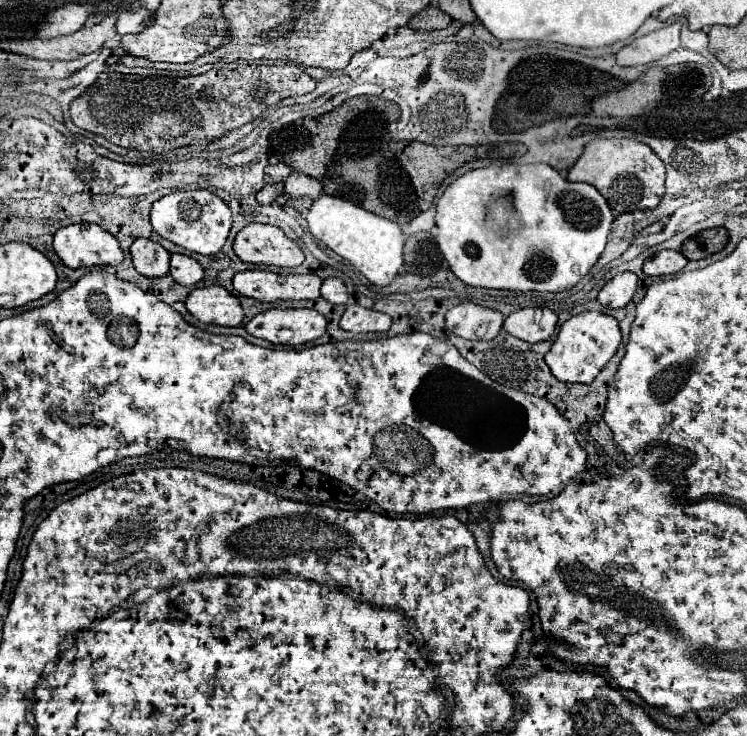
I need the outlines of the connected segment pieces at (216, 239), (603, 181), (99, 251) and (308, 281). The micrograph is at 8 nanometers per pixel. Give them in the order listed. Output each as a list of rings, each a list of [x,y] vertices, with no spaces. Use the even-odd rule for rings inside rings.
[[[185,190],[159,198],[151,210],[151,224],[161,238],[197,254],[219,254],[231,228],[229,206],[209,190]]]
[[[595,138],[595,140],[591,140],[585,146],[585,152],[581,154],[581,158],[569,170],[567,180],[569,182],[587,182],[587,184],[595,186],[609,202],[609,208],[613,210],[615,216],[623,214],[623,212],[633,212],[633,210],[655,208],[665,194],[665,166],[657,158],[657,154],[647,148],[647,144],[633,140],[633,138]]]
[[[71,224],[59,228],[53,238],[53,248],[67,268],[83,266],[115,266],[123,260],[123,250],[115,236],[101,230],[97,224]]]
[[[265,270],[237,272],[233,288],[237,294],[259,302],[317,300],[321,278],[315,274],[275,274]]]

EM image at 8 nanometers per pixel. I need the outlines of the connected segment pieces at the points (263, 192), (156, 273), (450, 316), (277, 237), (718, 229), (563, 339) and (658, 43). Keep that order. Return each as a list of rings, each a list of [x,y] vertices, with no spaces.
[[[283,182],[281,184],[267,184],[257,192],[257,202],[271,204],[279,194],[283,194]]]
[[[137,238],[131,244],[131,256],[135,270],[143,276],[159,278],[169,274],[169,252],[153,240]]]
[[[459,304],[445,314],[447,330],[467,340],[491,340],[499,334],[503,326],[503,314],[477,306],[477,304]]]
[[[255,222],[245,226],[235,236],[233,250],[239,260],[249,264],[295,268],[305,260],[303,250],[293,240],[289,240],[277,226]]]
[[[713,226],[697,232],[695,236],[689,236],[679,250],[687,260],[701,260],[715,252],[721,252],[727,246],[727,240],[729,232],[723,226]]]
[[[583,312],[569,318],[561,326],[551,350],[545,356],[545,362],[551,368],[551,374],[561,382],[591,384],[595,376],[603,370],[603,366],[613,358],[619,342],[621,342],[621,330],[613,316],[601,312]]]
[[[673,22],[661,30],[655,30],[651,34],[645,34],[633,40],[629,46],[621,48],[615,54],[617,64],[619,66],[641,66],[641,64],[649,64],[671,54],[673,50],[679,48],[679,30],[681,30],[681,24]]]

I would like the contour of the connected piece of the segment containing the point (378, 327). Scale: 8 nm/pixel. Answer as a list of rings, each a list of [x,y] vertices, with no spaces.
[[[359,304],[347,306],[345,314],[341,316],[339,326],[343,330],[355,332],[355,334],[367,334],[367,332],[387,332],[391,328],[391,316],[377,312],[377,310],[369,310],[363,308]]]

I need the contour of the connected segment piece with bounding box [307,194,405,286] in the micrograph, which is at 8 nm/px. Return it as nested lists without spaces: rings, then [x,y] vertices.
[[[321,194],[307,212],[309,232],[329,250],[349,260],[371,284],[387,286],[403,266],[403,234],[399,224],[379,218],[365,208],[329,194]]]

